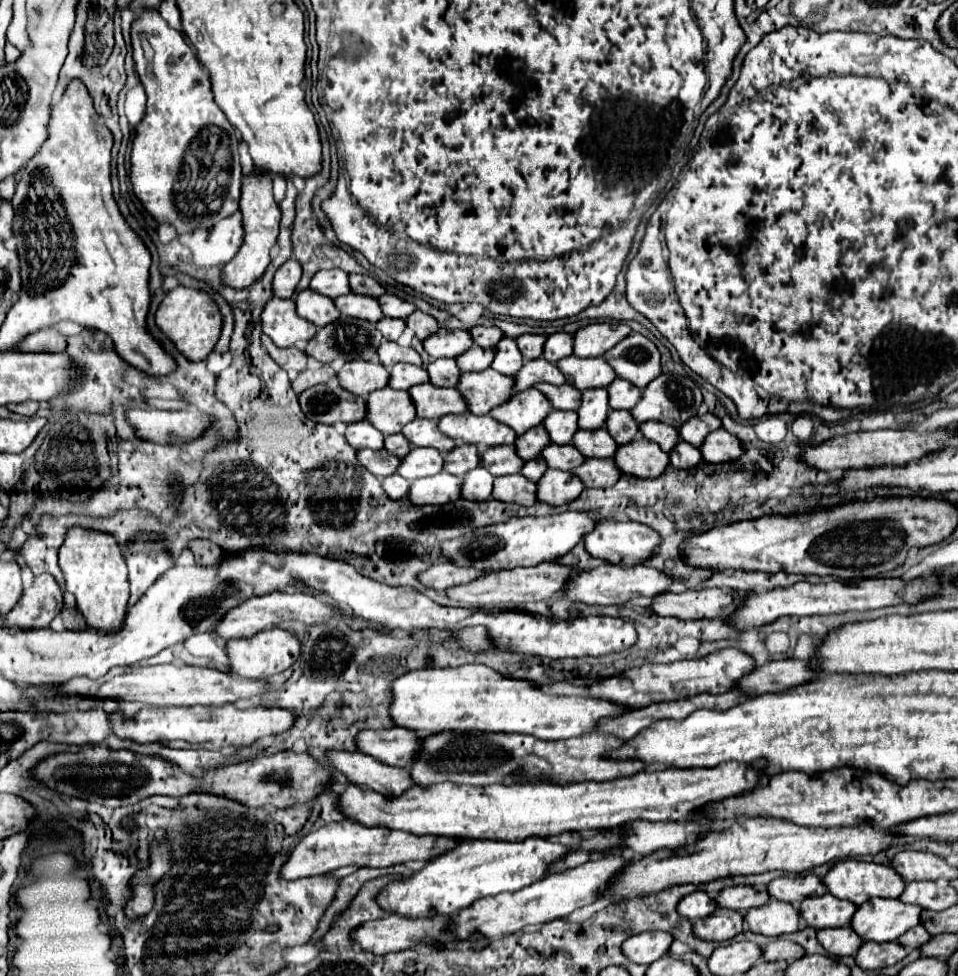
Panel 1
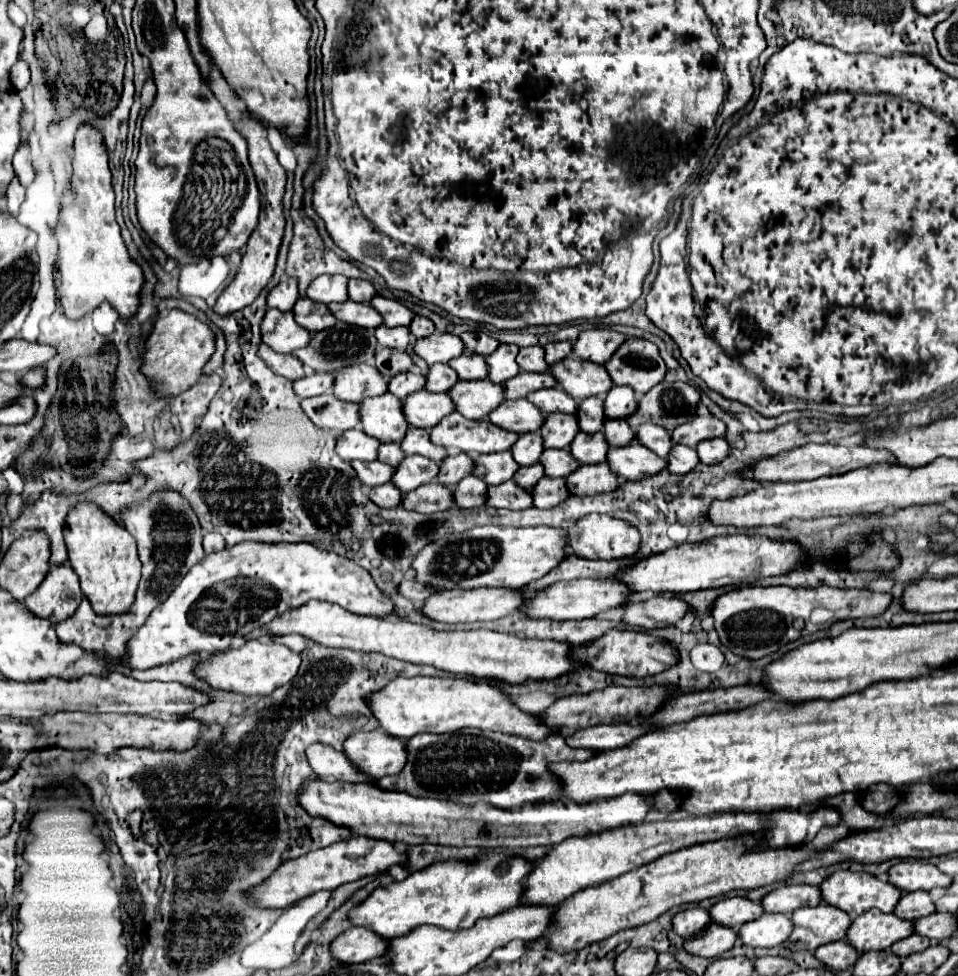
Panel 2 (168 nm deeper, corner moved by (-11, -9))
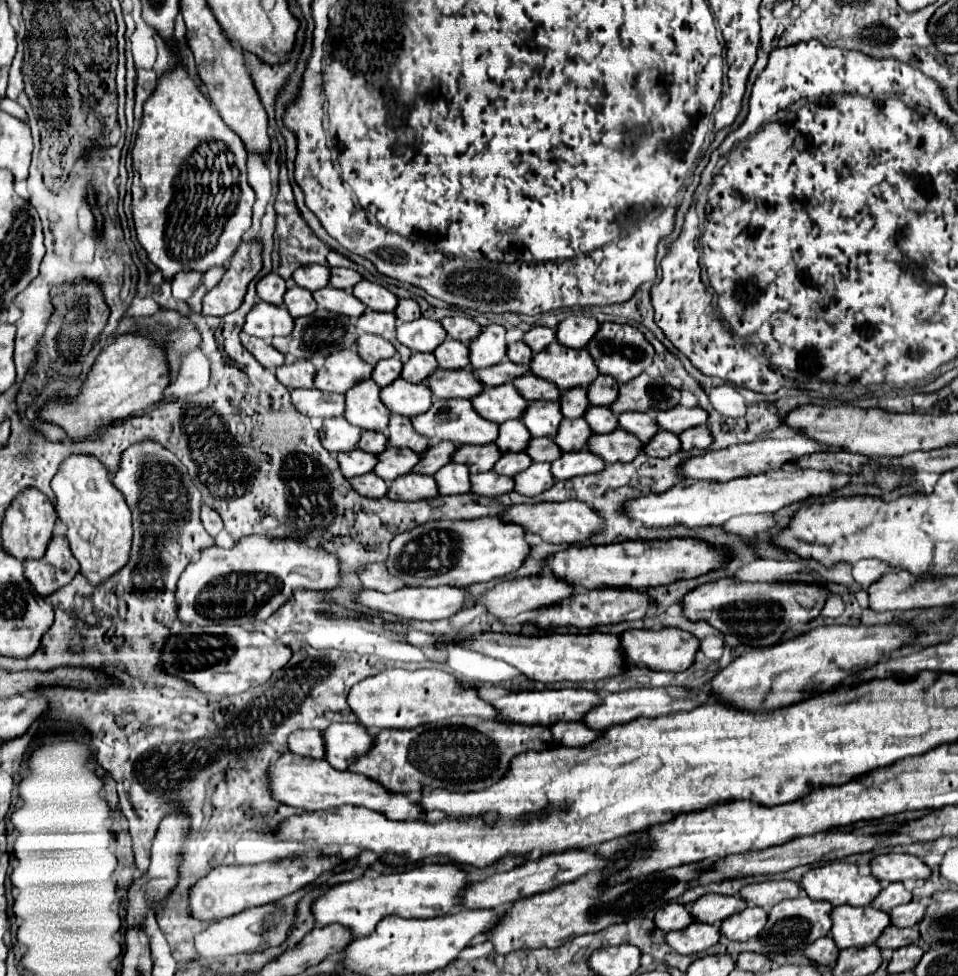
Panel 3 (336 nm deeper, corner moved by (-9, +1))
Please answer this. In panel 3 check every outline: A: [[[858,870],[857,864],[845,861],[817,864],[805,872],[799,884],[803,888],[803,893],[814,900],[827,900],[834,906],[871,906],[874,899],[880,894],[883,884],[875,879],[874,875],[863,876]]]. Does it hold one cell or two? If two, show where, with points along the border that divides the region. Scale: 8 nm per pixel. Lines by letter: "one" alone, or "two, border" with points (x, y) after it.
A: one

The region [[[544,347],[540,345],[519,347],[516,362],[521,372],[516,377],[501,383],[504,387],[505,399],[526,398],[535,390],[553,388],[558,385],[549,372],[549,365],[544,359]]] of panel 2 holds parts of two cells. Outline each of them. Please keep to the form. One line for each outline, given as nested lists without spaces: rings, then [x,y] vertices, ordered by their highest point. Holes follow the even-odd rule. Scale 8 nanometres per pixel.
[[[540,345],[519,347],[516,362],[521,371],[541,373],[549,371],[549,365],[544,359],[544,347]]]
[[[521,371],[516,377],[501,383],[504,387],[505,399],[508,400],[526,398],[526,395],[535,390],[553,388],[556,385],[558,385],[556,379],[549,371],[541,373]]]

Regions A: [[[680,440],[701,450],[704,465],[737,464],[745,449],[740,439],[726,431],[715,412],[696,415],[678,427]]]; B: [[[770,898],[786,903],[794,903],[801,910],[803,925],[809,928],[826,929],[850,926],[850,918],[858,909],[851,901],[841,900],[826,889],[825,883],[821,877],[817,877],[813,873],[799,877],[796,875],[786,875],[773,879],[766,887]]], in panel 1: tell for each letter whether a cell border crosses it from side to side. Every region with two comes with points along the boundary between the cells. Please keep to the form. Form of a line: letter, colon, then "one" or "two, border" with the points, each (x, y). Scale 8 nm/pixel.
A: two, border (721, 426), (713, 430), (701, 442), (699, 447)
B: two, border (827, 892), (820, 896), (807, 897), (799, 906)

